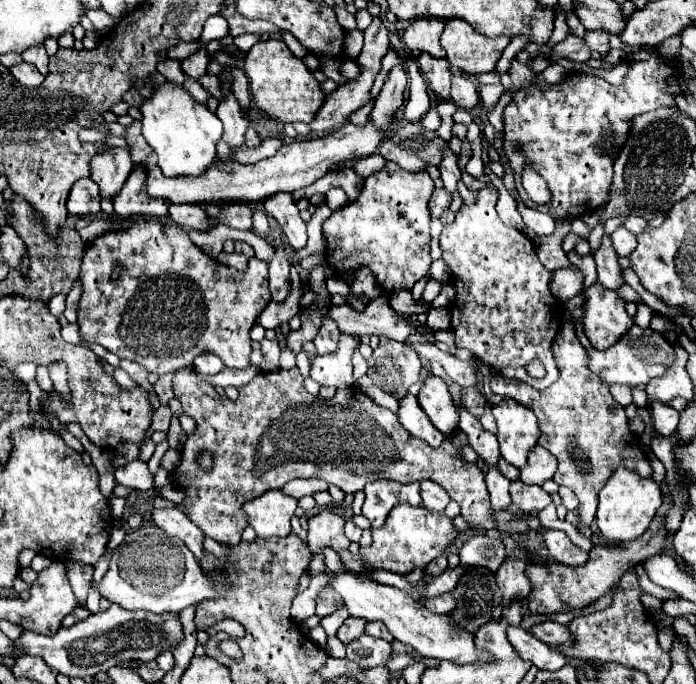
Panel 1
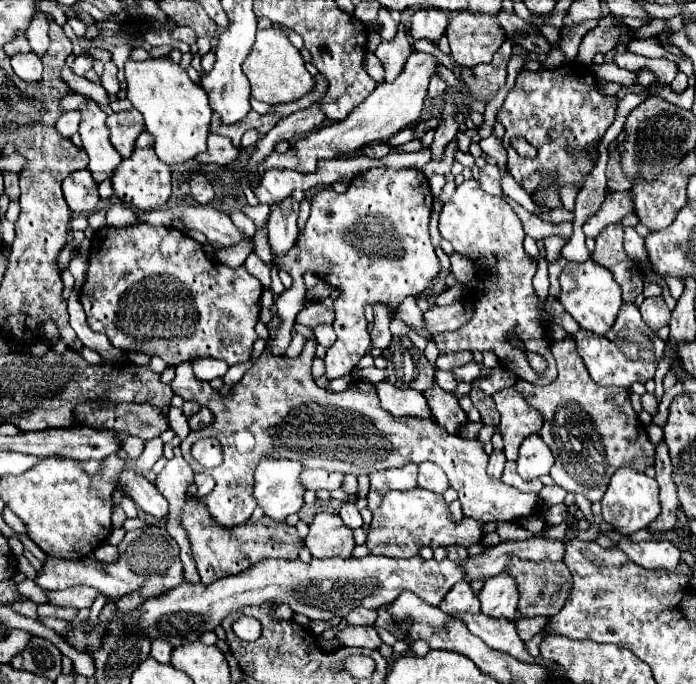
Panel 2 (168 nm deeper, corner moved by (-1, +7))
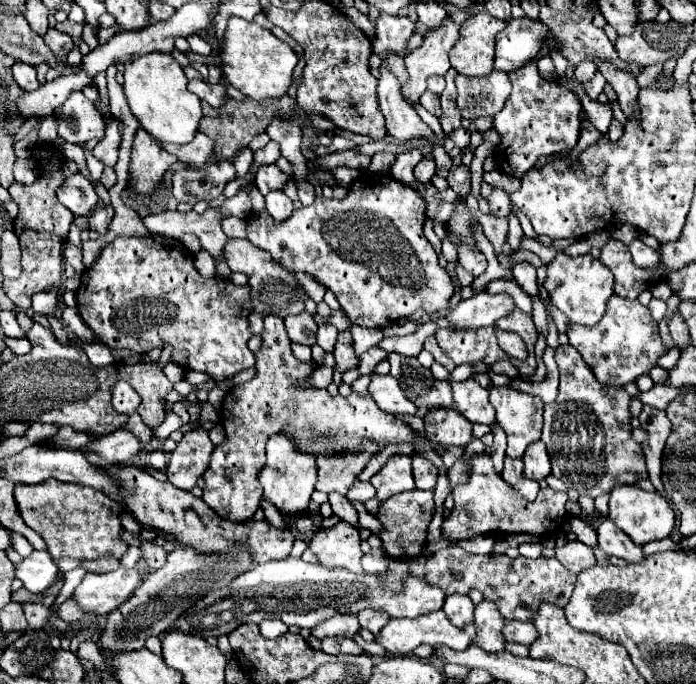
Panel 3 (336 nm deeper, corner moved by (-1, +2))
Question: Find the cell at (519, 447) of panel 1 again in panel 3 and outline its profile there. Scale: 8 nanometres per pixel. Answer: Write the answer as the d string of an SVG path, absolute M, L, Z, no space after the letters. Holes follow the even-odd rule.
M494 386L490 390L490 404L496 408L496 422L508 436L506 456L522 458L528 444L540 440L542 400L512 386Z

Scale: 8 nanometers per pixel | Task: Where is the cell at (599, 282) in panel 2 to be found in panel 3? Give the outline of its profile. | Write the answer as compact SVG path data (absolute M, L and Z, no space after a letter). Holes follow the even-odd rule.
M564 252L556 254L556 258L548 264L548 276L544 288L550 296L550 302L562 310L570 322L594 326L604 316L604 308L608 298L614 294L614 274L590 254L584 256L568 256Z

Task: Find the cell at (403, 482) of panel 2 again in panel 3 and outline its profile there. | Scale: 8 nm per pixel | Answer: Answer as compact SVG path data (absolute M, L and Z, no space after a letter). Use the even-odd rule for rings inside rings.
M396 454L372 476L370 482L376 488L376 496L380 498L380 502L388 500L390 496L394 496L398 492L416 488L414 480L412 480L412 466L410 466L410 462L412 462L410 456Z

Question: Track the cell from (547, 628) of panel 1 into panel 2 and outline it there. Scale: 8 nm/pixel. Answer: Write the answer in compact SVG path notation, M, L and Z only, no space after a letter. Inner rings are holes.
M522 617L516 621L516 629L520 631L520 639L528 641L536 633L540 633L546 627L546 623L548 623L546 617Z

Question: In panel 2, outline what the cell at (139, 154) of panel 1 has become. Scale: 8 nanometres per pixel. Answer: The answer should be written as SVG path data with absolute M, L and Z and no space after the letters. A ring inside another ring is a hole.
M136 109L120 111L108 117L108 129L112 145L120 151L122 157L130 157L136 137L144 131L144 119Z

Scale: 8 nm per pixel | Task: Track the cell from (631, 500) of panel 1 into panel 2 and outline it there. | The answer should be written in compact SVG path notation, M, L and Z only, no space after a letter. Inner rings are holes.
M628 465L620 467L612 475L610 485L602 497L602 519L604 519L604 523L622 535L632 535L640 529L646 529L658 515L660 515L660 501L658 501L656 479L652 479L646 473L640 473Z

